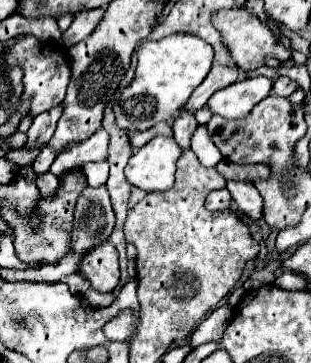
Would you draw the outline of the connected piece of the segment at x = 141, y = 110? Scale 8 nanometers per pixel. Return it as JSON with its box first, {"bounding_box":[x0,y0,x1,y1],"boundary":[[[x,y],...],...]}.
{"bounding_box":[114,33,214,131],"boundary":[[[174,33],[160,41],[146,41],[138,49],[138,67],[132,83],[122,91],[120,103],[114,105],[118,127],[144,131],[160,121],[172,121],[192,91],[206,79],[214,61],[214,49],[200,37],[190,33]]]}

